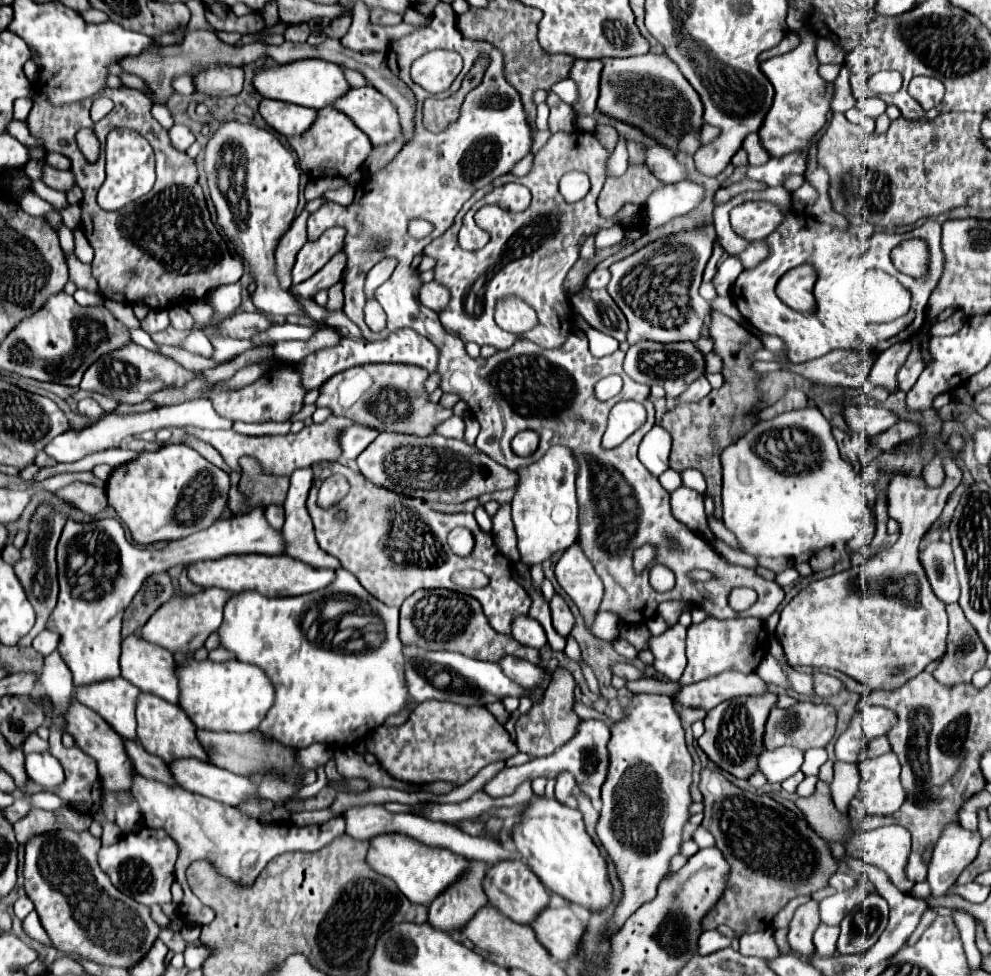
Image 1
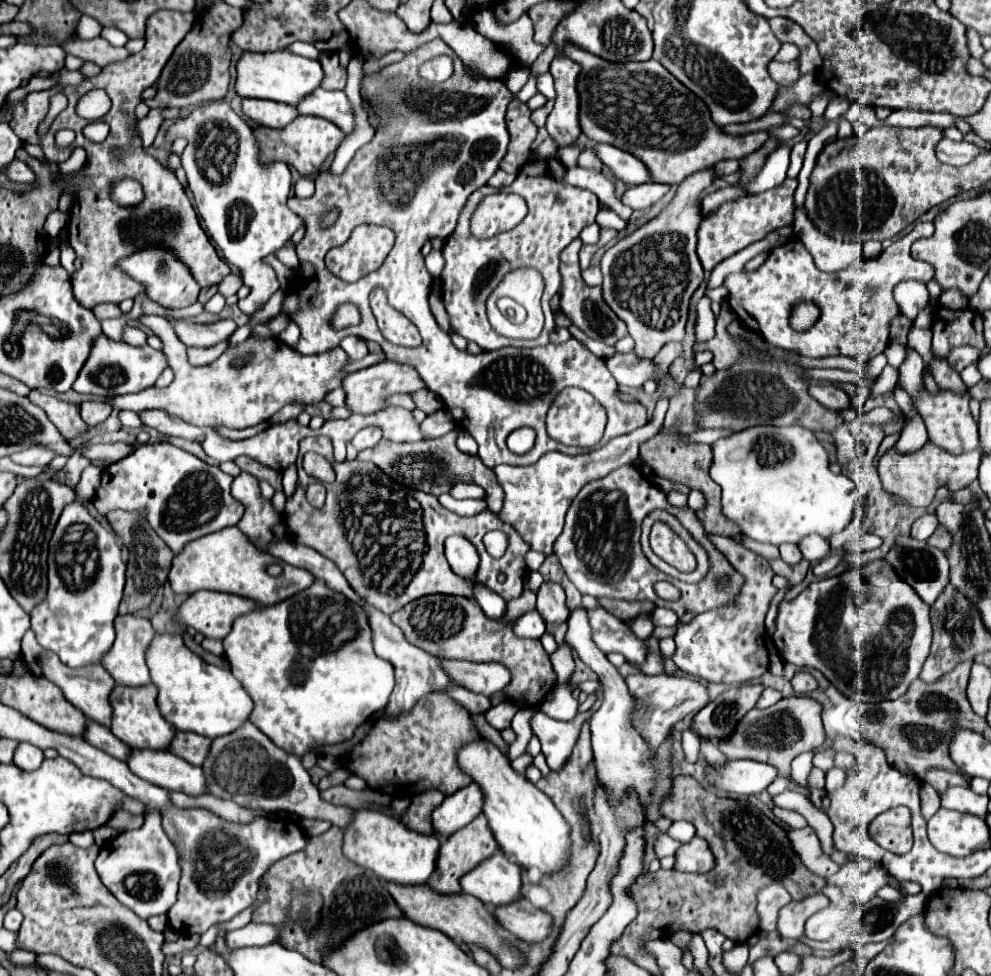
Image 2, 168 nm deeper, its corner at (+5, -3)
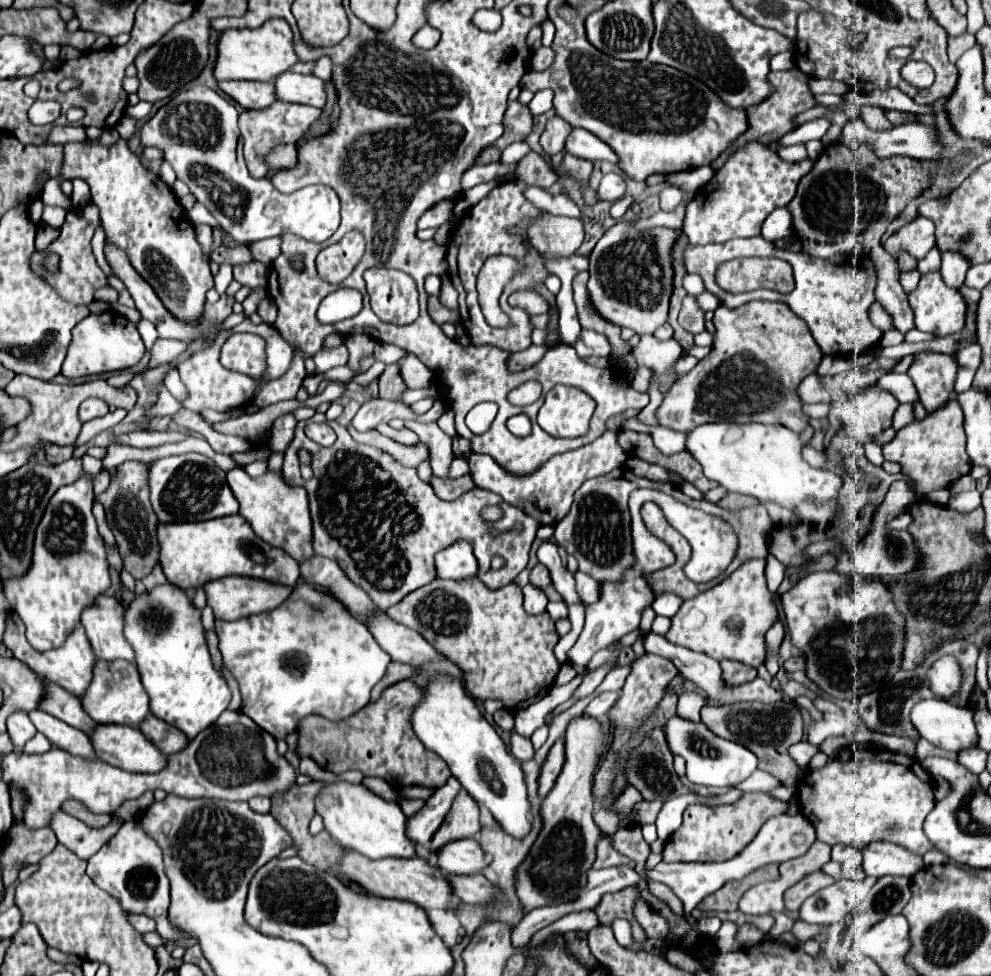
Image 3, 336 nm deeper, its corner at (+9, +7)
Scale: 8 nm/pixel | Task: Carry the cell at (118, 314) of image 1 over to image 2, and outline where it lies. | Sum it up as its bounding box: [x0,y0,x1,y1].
[105,315,347,429]

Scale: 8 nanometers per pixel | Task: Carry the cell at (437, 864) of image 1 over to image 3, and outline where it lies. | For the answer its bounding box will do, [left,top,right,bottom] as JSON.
[315,781,415,859]

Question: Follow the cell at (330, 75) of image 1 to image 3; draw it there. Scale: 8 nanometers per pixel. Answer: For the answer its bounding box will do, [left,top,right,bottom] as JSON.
[213,19,297,81]

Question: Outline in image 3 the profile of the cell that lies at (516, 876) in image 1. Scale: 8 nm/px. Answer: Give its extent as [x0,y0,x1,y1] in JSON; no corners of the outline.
[437,839,487,875]

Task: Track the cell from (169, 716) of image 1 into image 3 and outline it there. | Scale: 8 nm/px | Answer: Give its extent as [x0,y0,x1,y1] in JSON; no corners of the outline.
[81,659,149,727]

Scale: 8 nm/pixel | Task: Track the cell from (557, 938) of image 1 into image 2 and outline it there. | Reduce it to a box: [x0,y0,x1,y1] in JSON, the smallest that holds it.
[493,899,553,943]

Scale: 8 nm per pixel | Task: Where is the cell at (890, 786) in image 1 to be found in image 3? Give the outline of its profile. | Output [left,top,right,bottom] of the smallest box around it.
[797,745,935,855]

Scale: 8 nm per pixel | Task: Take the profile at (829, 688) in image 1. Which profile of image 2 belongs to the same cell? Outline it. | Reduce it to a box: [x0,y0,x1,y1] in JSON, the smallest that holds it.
[791,673,819,695]

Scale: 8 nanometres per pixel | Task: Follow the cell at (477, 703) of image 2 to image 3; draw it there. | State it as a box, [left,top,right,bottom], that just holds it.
[371,661,411,701]

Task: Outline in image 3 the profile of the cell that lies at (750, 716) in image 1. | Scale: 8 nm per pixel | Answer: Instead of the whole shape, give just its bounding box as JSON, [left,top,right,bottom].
[721,659,757,685]

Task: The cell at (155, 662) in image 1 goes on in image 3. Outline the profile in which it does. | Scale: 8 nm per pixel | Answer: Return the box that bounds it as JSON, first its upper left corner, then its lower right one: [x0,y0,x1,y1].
[81,595,135,661]

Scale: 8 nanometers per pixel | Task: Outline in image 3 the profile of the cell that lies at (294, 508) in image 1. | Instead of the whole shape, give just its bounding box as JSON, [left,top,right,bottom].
[269,413,297,451]

